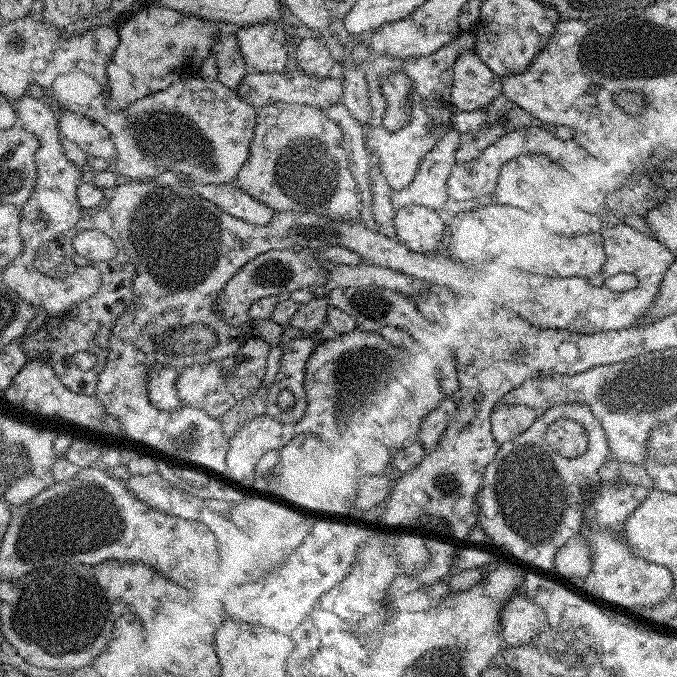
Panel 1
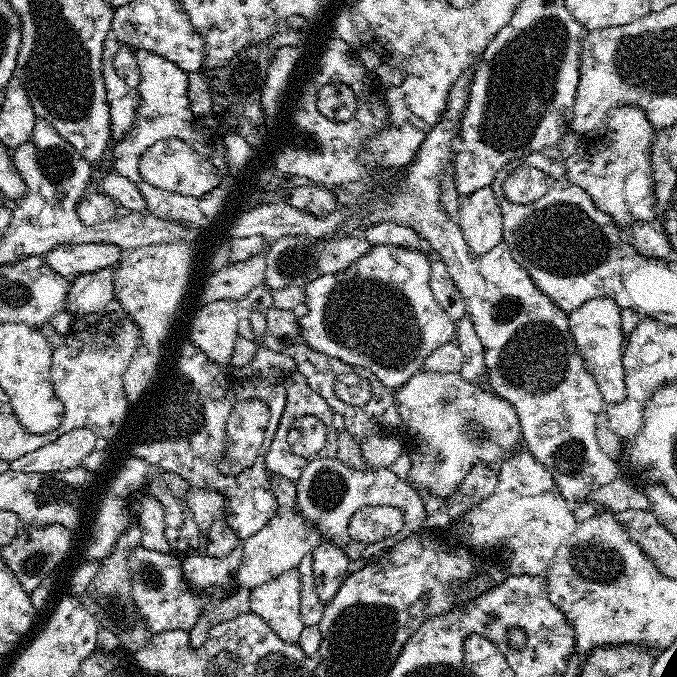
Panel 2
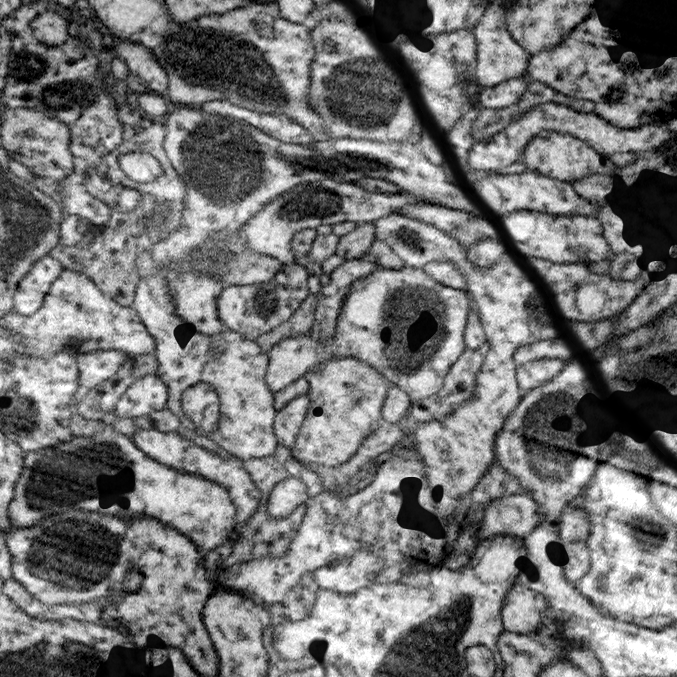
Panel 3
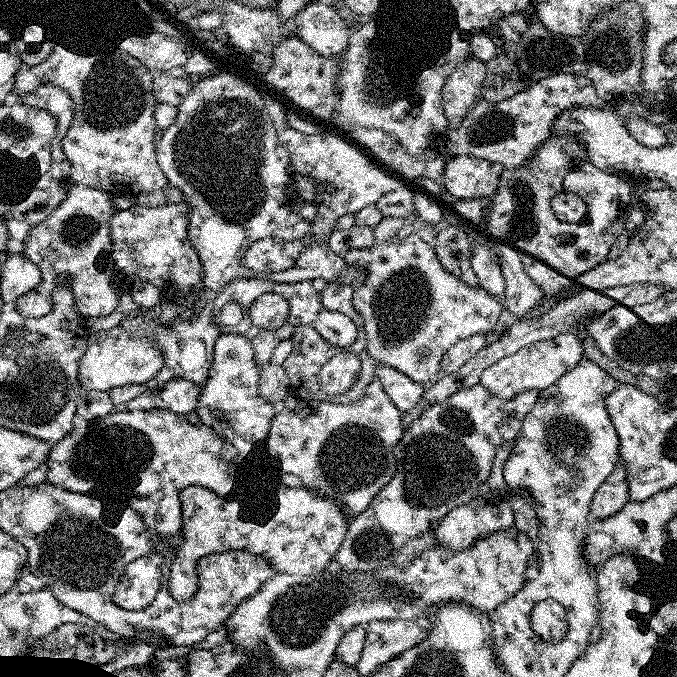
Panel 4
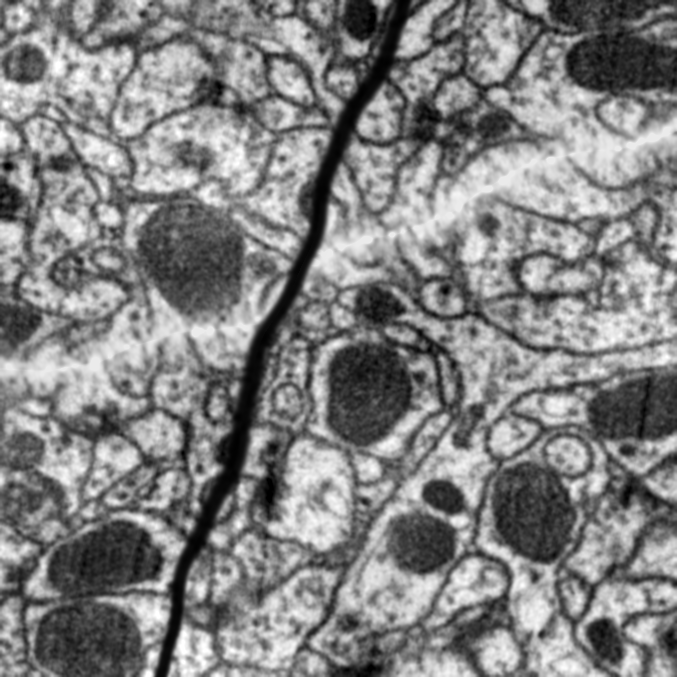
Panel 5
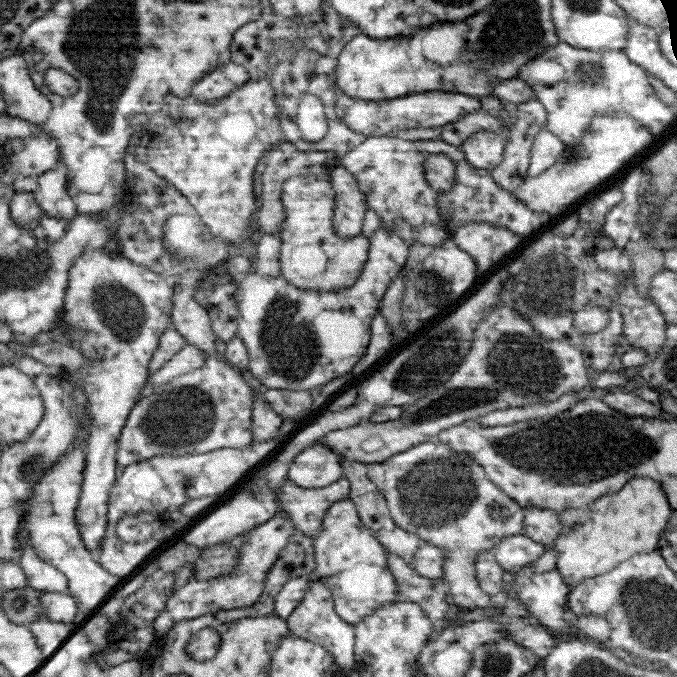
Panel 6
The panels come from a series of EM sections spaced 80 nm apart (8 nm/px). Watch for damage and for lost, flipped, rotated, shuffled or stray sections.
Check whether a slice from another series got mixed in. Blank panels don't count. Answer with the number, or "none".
none

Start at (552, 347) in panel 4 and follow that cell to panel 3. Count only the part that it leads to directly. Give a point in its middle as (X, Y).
(536, 374)

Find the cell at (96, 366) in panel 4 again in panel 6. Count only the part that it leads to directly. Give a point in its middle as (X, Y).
(546, 148)

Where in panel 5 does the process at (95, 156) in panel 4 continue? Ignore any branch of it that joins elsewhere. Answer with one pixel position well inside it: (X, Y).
(67, 221)

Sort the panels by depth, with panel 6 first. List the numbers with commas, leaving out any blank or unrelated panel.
6, 3, 1, 5, 2, 4

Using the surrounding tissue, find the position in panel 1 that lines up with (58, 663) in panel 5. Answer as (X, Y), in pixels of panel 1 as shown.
(30, 634)

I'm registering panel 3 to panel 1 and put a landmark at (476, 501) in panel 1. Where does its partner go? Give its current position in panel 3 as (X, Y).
(499, 448)

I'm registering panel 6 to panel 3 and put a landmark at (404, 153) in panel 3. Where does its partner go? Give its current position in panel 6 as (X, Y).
(369, 454)

